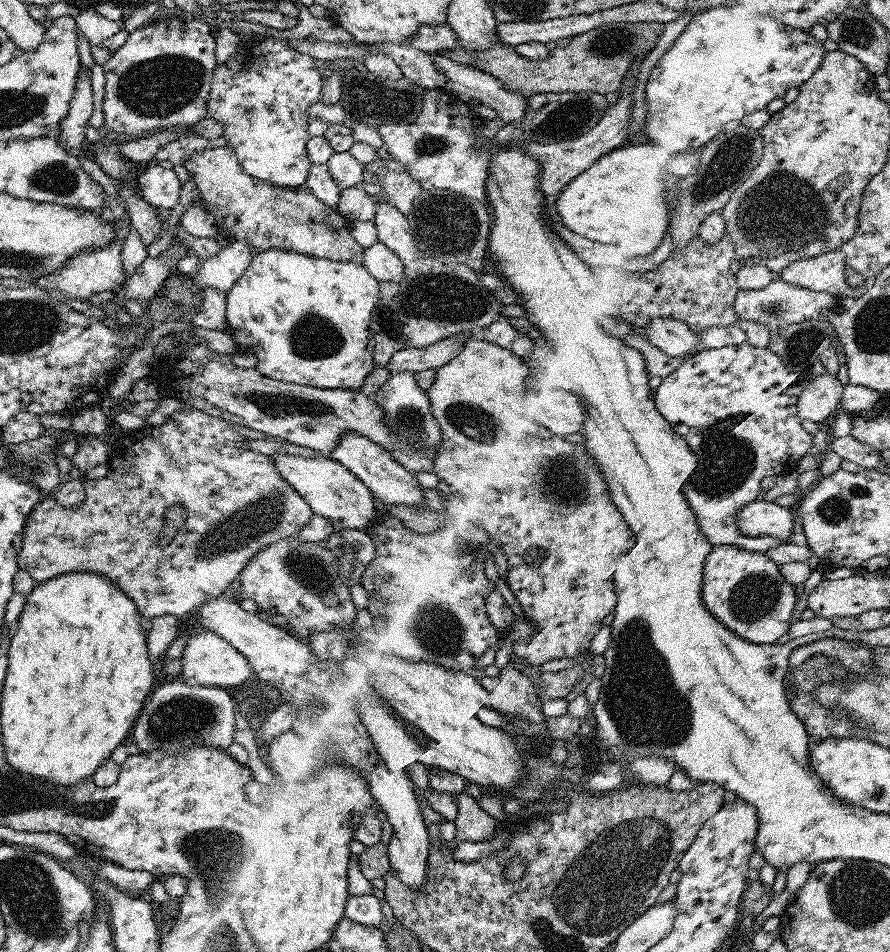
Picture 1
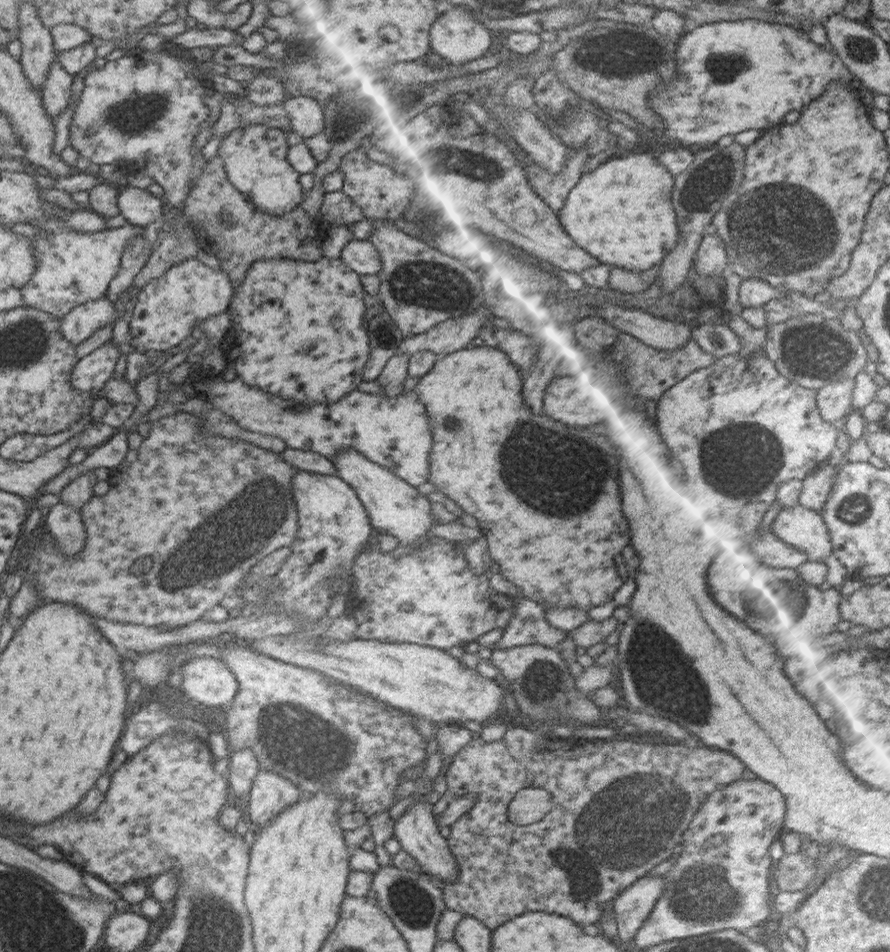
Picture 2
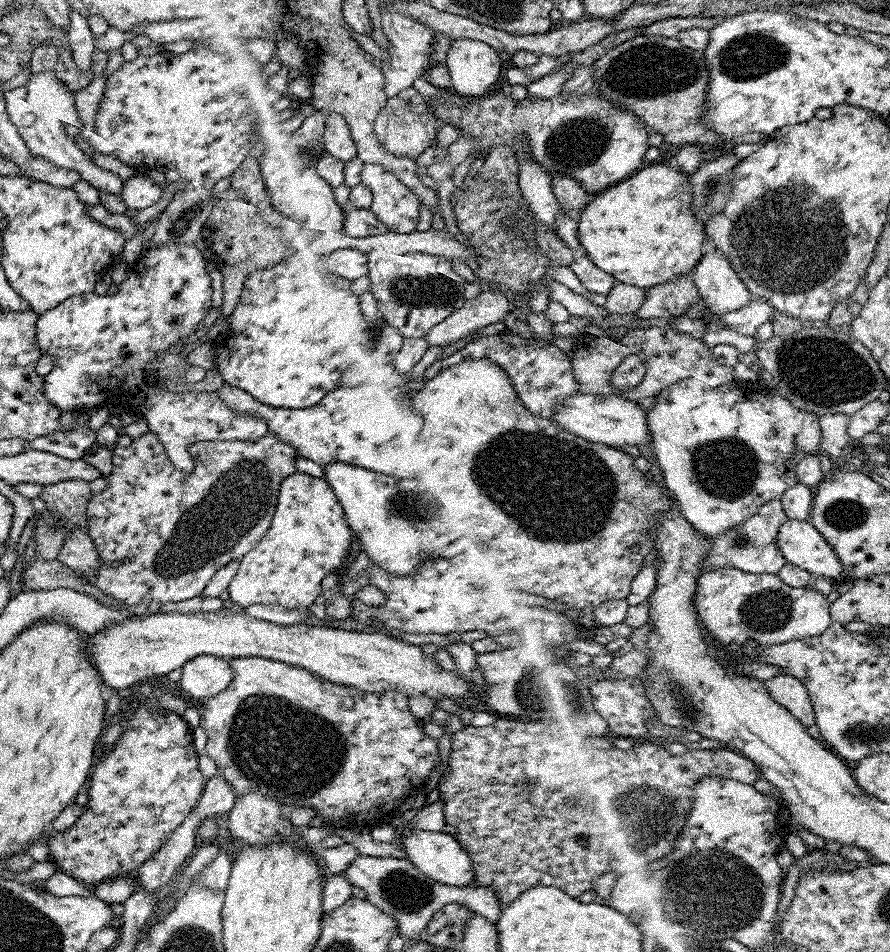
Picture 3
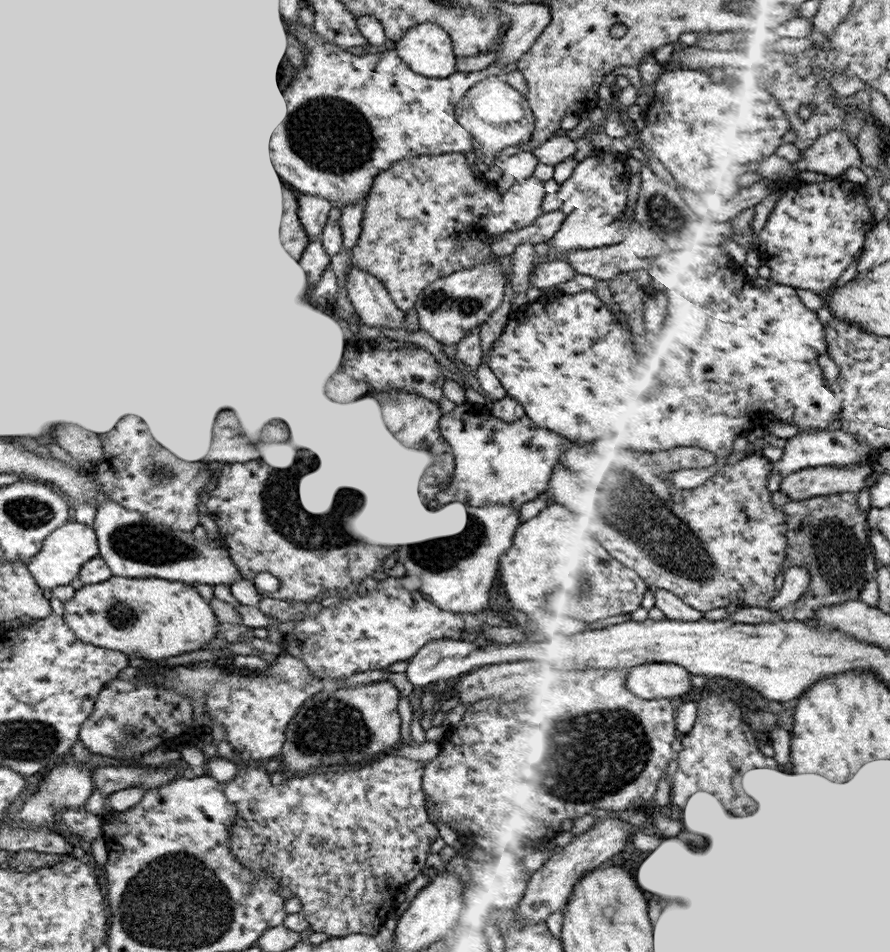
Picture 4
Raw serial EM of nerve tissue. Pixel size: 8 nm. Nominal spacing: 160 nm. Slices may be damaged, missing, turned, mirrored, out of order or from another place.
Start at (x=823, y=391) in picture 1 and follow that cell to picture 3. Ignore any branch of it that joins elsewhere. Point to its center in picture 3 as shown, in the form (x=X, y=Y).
(x=834, y=435)

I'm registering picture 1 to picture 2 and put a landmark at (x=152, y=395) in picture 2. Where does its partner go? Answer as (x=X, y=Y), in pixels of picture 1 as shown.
(x=158, y=382)

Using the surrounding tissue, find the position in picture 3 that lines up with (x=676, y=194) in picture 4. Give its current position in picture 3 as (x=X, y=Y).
(x=219, y=184)

